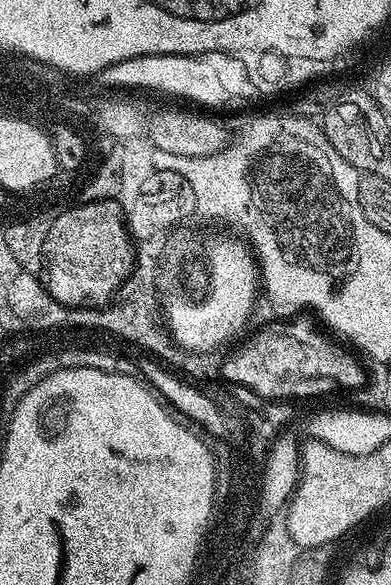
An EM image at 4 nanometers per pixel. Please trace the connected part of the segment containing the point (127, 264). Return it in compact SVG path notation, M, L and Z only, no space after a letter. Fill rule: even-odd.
M96 200L78 206L57 213L53 231L49 231L44 240L44 286L58 303L72 310L87 310L104 305L119 295L119 289L127 285L126 280L138 257L133 237L126 227L125 209L121 202Z

